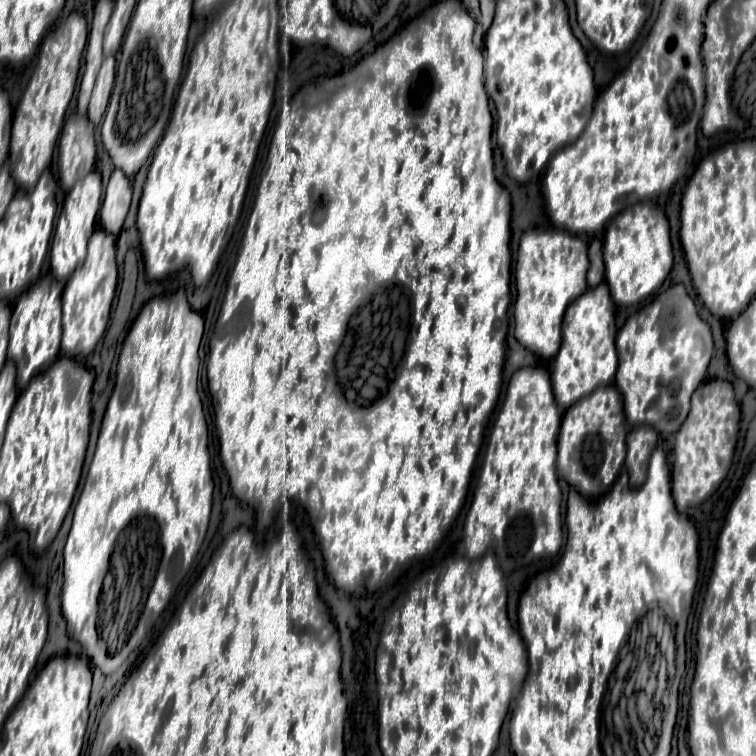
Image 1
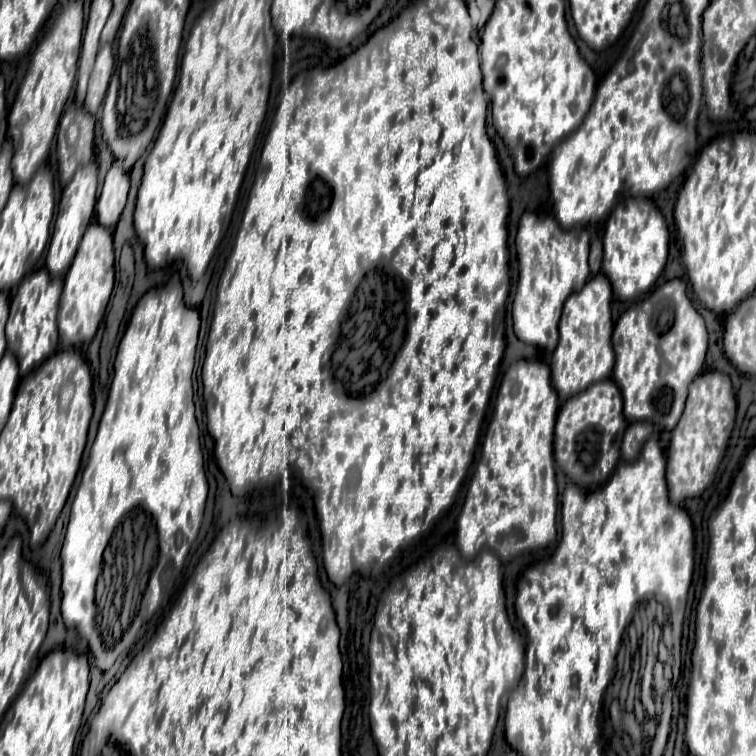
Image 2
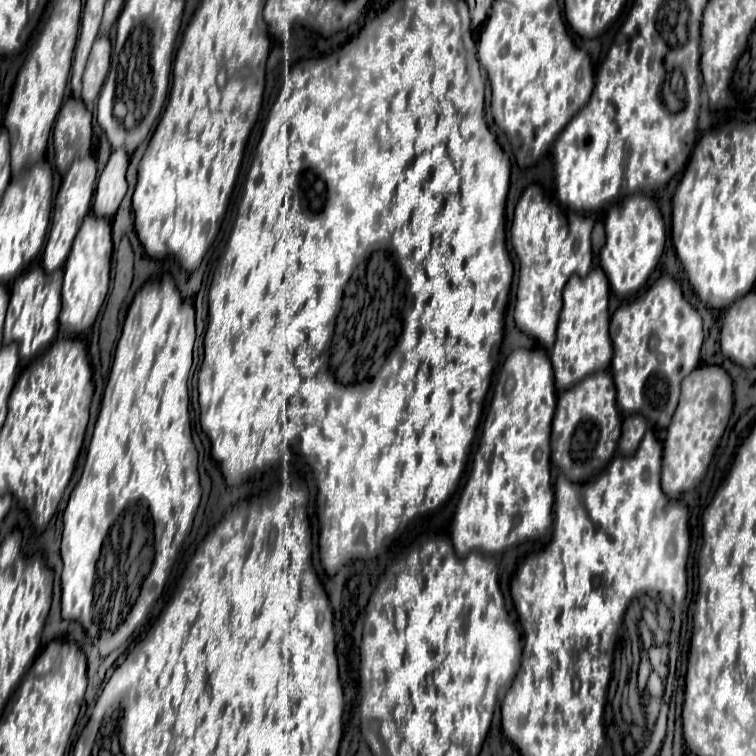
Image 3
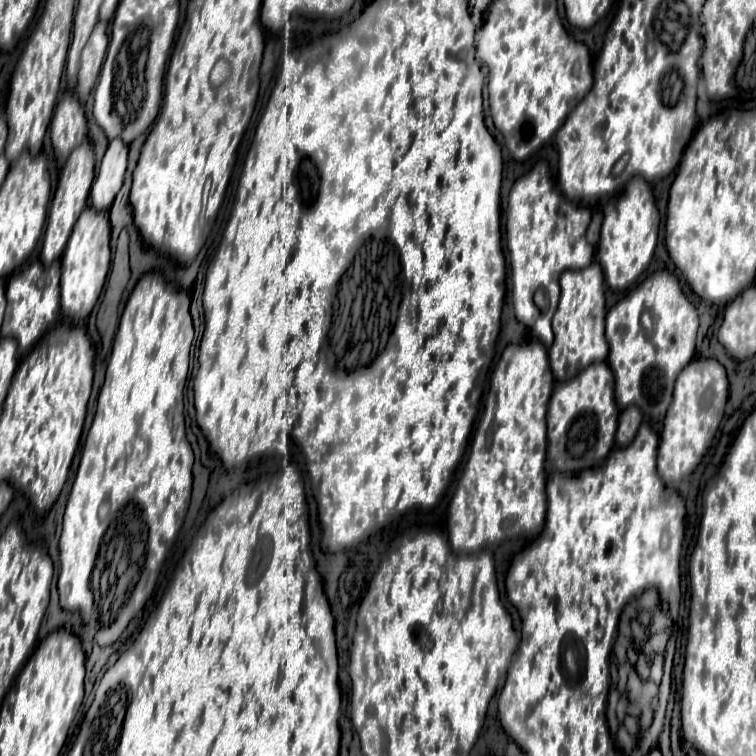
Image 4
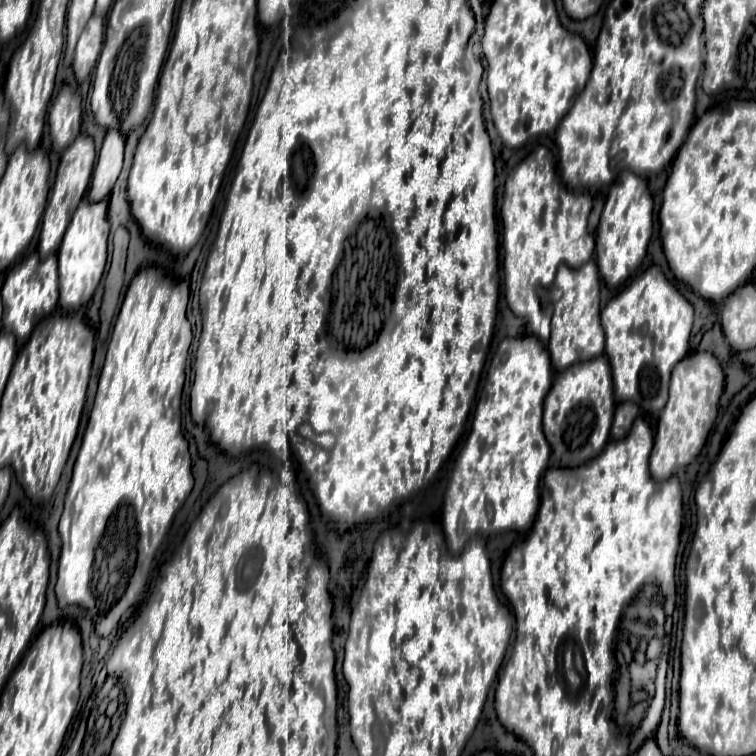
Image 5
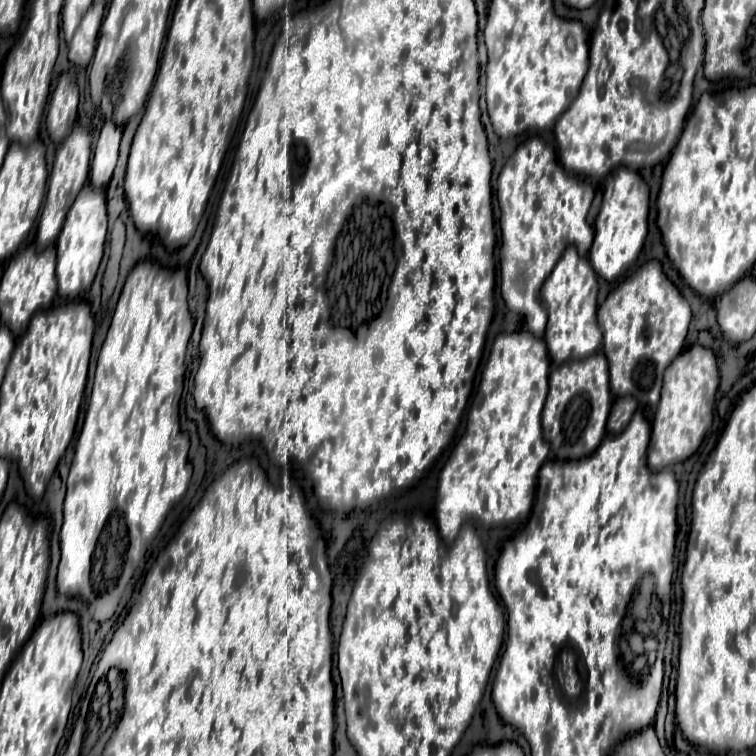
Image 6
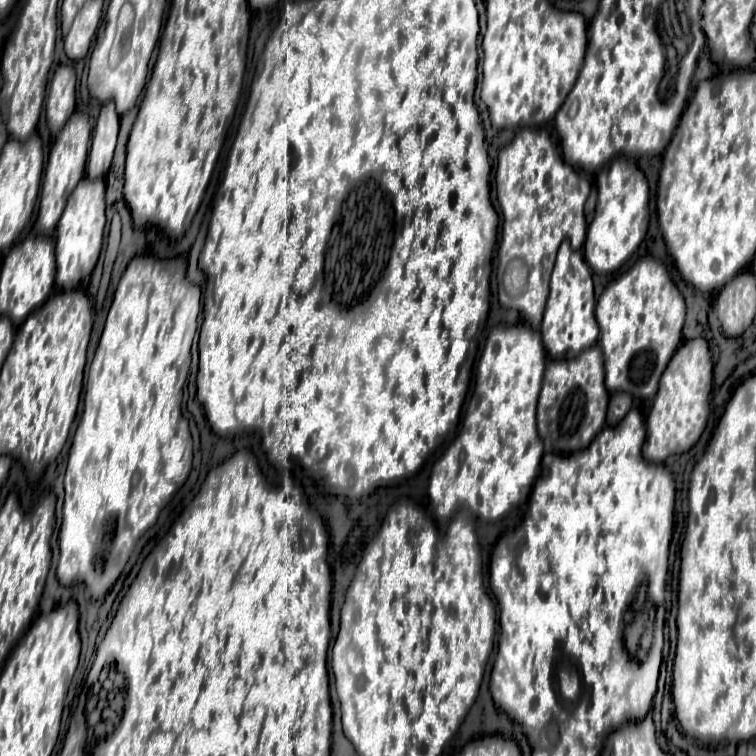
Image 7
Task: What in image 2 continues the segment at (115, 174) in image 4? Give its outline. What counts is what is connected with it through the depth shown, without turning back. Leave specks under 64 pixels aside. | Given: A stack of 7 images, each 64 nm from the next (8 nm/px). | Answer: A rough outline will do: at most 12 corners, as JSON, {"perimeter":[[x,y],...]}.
{"perimeter":[[110,166],[96,202],[102,226],[116,226],[130,188],[128,172]]}

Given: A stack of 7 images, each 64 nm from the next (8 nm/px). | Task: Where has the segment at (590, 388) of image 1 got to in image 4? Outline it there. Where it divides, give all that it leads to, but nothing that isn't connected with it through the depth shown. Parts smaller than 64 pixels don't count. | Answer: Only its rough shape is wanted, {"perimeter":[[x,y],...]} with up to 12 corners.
{"perimeter":[[600,264],[562,272],[550,366],[558,382],[606,360]]}

